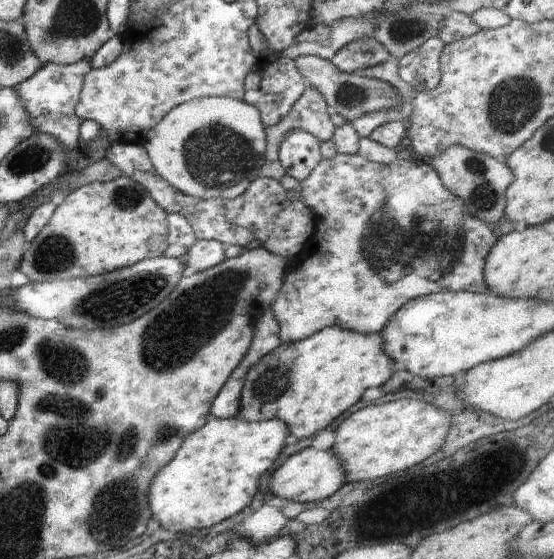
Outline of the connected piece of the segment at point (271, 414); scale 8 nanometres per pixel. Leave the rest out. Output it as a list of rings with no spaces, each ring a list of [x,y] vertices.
[[[334,325],[298,342],[281,342],[274,352],[263,356],[248,371],[241,392],[239,417],[248,422],[280,419],[286,423],[289,434],[298,439],[310,438],[358,402],[367,388],[381,387],[392,376],[393,364],[383,351],[380,333],[362,334]]]

